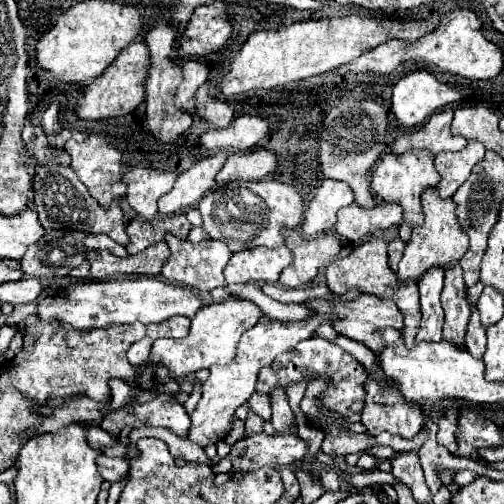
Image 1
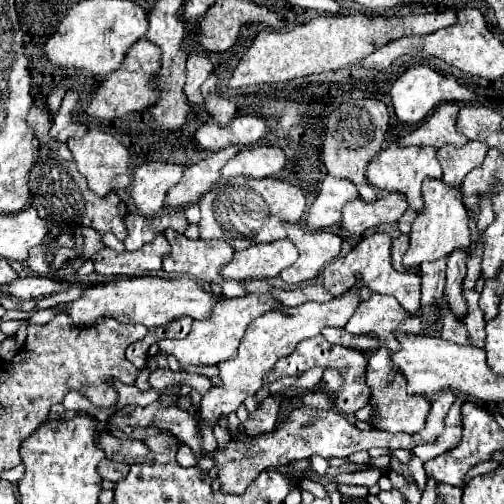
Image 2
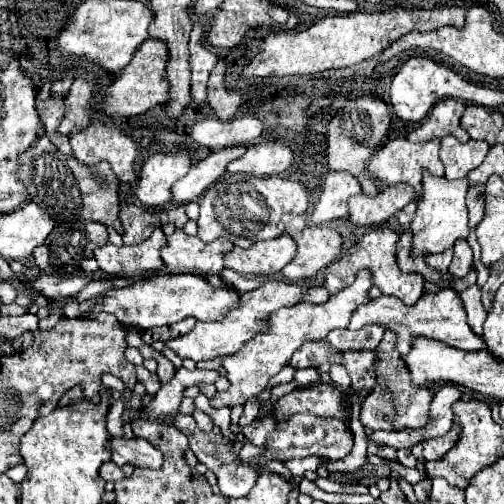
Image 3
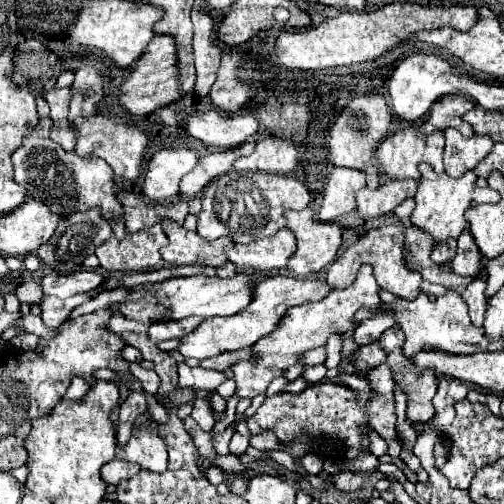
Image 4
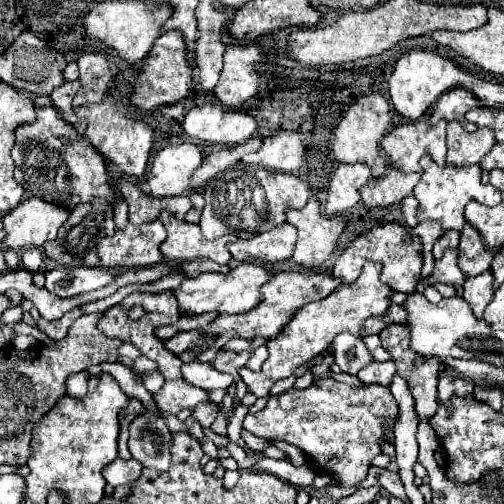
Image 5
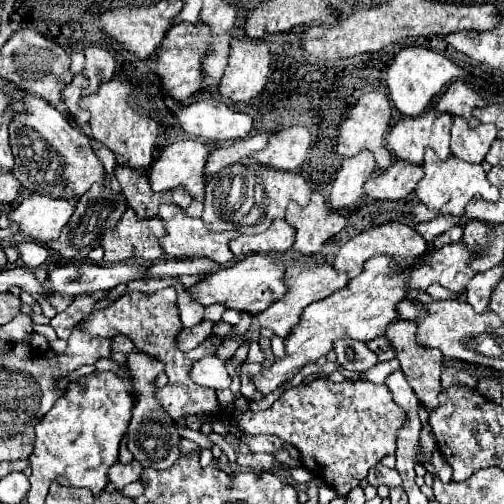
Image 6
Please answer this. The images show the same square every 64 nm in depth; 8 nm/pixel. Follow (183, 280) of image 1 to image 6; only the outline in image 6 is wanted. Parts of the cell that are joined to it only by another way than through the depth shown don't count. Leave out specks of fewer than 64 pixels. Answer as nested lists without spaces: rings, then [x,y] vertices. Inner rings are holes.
[[[162,204],[158,216],[162,218],[164,228],[166,228],[166,236],[160,240],[160,246],[166,252],[166,256],[170,256],[170,258],[200,258],[200,256],[204,256],[204,258],[210,258],[218,264],[232,262],[234,256],[228,248],[228,242],[238,236],[236,232],[210,234],[206,230],[206,224],[200,218],[188,218],[182,208],[176,208],[176,206],[170,206],[170,204]]]

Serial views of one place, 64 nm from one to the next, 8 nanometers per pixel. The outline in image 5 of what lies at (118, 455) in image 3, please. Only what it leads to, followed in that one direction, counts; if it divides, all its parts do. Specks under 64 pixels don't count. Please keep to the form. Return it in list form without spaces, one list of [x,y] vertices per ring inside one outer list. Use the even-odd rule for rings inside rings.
[[[146,410],[130,424],[128,450],[134,460],[144,468],[168,470],[170,466],[170,446],[172,436],[166,422],[152,410]]]

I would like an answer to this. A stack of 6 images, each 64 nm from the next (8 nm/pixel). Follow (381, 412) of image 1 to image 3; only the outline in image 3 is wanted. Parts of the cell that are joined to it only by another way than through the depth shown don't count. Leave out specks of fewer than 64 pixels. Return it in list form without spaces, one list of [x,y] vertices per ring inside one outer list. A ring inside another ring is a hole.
[[[386,332],[380,346],[376,348],[376,364],[374,364],[374,376],[376,376],[376,384],[386,386],[392,394],[392,406],[396,410],[394,416],[394,430],[404,430],[404,428],[424,428],[424,424],[428,422],[428,408],[432,402],[432,392],[428,392],[428,388],[412,388],[410,380],[408,380],[408,368],[404,368],[404,364],[400,364],[400,354],[394,346],[396,340],[396,332]]]

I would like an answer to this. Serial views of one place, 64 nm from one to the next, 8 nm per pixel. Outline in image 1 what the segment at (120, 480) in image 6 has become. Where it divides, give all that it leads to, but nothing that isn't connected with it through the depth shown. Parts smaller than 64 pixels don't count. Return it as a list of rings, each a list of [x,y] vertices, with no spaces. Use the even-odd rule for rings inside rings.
[[[98,456],[98,472],[102,478],[110,484],[122,480],[128,474],[128,462],[124,458],[108,458],[108,456]]]

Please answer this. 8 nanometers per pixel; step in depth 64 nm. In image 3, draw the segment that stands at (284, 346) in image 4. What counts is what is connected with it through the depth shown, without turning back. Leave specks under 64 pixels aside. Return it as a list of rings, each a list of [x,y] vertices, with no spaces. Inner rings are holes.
[[[360,270],[356,274],[354,284],[344,288],[342,292],[330,296],[330,300],[326,304],[300,302],[296,306],[286,306],[286,308],[280,308],[280,310],[272,312],[270,318],[268,318],[268,328],[266,330],[258,332],[236,354],[224,358],[222,368],[226,370],[226,378],[230,382],[230,388],[226,392],[216,392],[216,396],[210,400],[212,408],[222,408],[222,406],[234,408],[234,406],[244,404],[246,400],[254,398],[256,394],[260,394],[266,388],[268,380],[272,376],[276,376],[288,364],[288,360],[290,360],[290,356],[294,354],[296,348],[300,348],[308,340],[324,340],[326,334],[334,328],[346,328],[352,312],[360,304],[366,304],[370,300],[368,298],[370,288],[372,288],[372,280],[370,280],[368,272]]]

